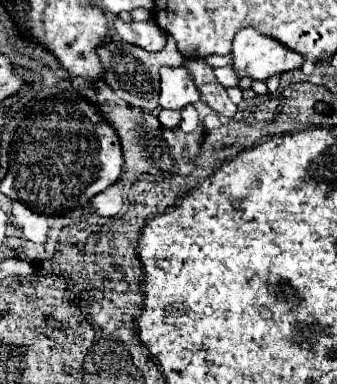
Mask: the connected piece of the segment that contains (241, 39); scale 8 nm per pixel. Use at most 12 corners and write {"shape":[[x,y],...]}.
{"shape":[[243,28],[231,66],[239,80],[299,70],[297,52]]}

